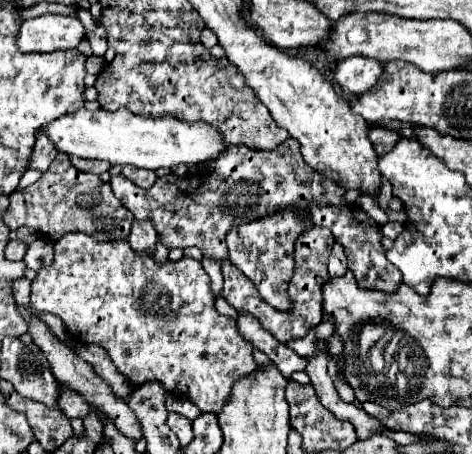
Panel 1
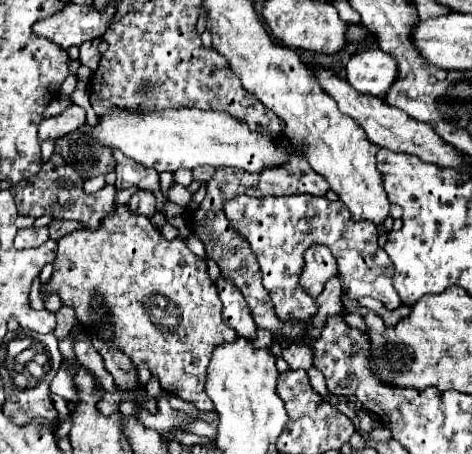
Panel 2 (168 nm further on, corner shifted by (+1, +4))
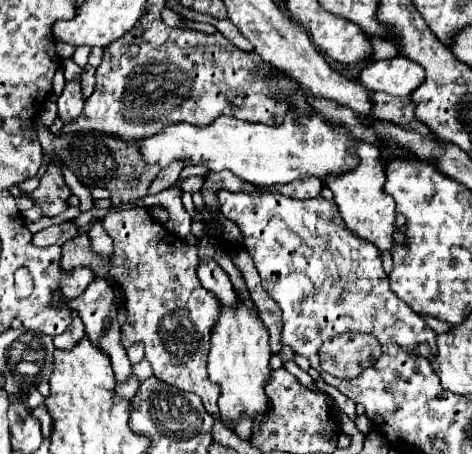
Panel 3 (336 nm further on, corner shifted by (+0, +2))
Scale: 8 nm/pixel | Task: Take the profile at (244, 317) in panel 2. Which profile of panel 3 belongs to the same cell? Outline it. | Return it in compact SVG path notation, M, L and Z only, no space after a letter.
M200 260L198 262L198 280L206 286L222 304L230 306L236 304L236 292L228 278L228 274L214 262L214 260Z

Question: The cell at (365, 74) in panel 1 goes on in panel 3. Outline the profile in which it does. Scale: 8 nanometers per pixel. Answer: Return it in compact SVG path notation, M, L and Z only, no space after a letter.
M406 56L392 60L374 60L360 72L360 84L372 92L386 92L390 96L410 96L422 82L424 70Z

